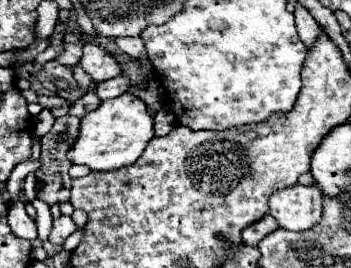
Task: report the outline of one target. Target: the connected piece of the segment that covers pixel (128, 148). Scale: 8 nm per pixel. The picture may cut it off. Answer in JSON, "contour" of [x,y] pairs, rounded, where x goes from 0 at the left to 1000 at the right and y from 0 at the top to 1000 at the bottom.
{"contour":[[[356,343],[339,366],[288,381],[276,410],[248,418],[231,440],[225,515],[214,552],[197,567],[197,590],[208,612],[248,612],[259,634],[333,634],[345,619],[379,612],[436,507],[436,440],[413,381],[373,343]]]}

